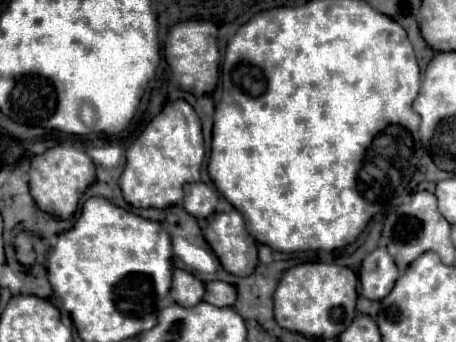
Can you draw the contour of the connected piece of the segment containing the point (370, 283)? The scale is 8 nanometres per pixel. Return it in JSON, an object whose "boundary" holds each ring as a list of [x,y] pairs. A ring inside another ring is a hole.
{"boundary":[[[381,246],[365,256],[359,270],[361,294],[369,300],[383,300],[399,278],[397,266],[389,252]]]}

